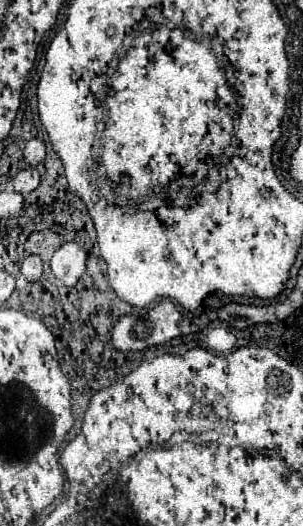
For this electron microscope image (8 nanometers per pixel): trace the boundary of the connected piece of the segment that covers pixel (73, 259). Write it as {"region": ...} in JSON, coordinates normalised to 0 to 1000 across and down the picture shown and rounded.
{"region":[[[248,460],[208,464],[168,490],[168,513],[182,529],[201,532],[215,544],[248,544],[267,532],[267,525],[281,521],[281,502],[287,483]]]}

